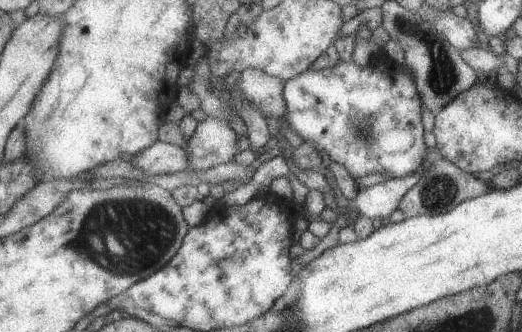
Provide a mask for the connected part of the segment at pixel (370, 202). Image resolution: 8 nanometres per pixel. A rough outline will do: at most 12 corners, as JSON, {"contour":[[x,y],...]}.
{"contour":[[415,173],[358,190],[352,207],[390,217],[419,181]]}

